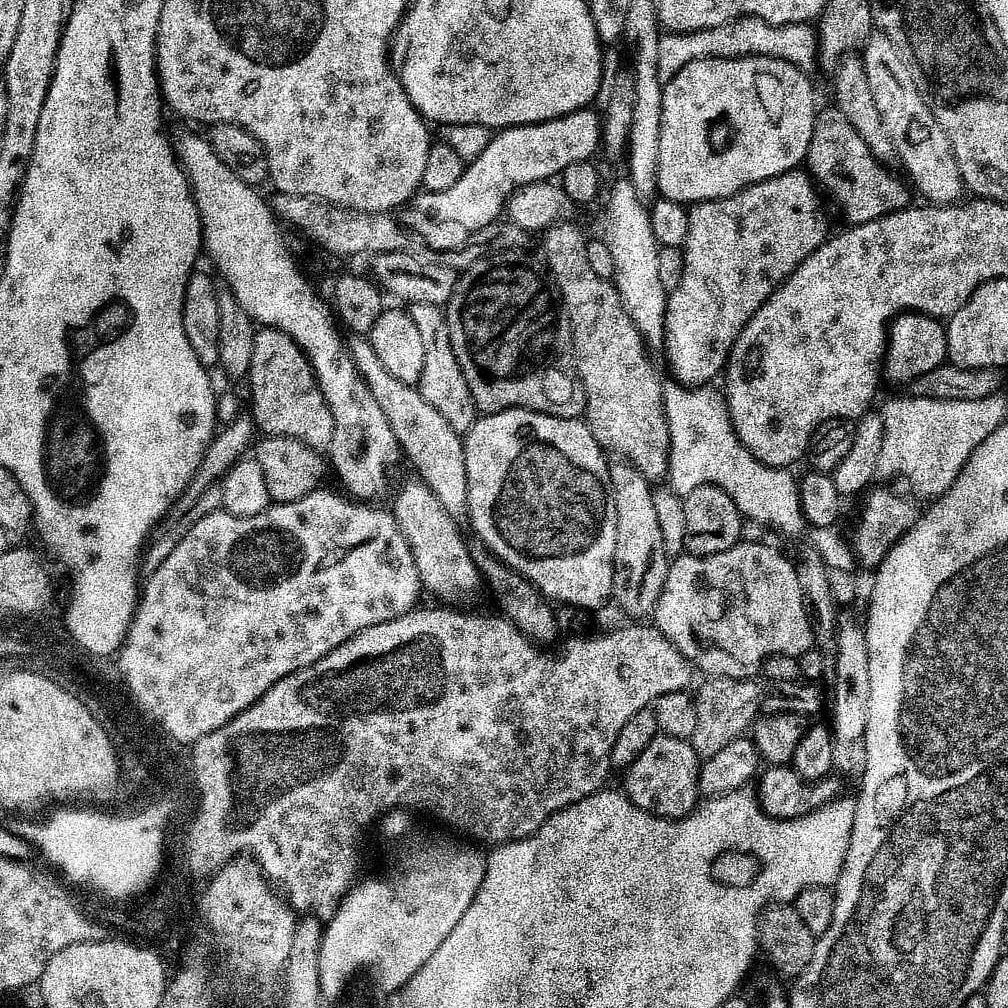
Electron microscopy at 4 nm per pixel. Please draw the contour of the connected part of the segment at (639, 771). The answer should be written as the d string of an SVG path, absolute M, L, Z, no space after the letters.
M655 735L635 761L629 765L626 776L625 795L633 804L653 814L687 814L697 807L692 796L700 796L699 774L700 757L691 741L672 735Z

